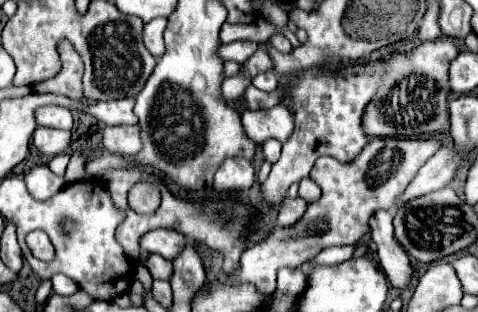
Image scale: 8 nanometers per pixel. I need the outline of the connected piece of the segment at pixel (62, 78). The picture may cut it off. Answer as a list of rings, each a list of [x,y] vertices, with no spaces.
[[[60,40],[58,44],[58,54],[62,60],[62,72],[56,74],[50,80],[38,82],[36,86],[32,86],[34,92],[56,92],[56,94],[64,94],[72,100],[82,100],[82,72],[84,72],[84,64],[80,60],[80,54],[72,48],[72,44],[68,44],[68,40]]]

